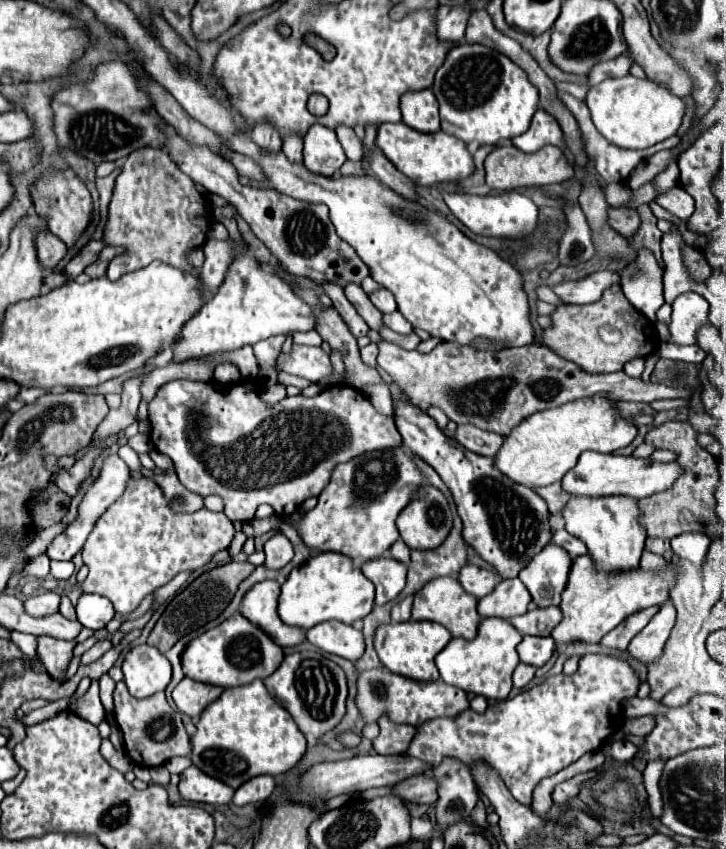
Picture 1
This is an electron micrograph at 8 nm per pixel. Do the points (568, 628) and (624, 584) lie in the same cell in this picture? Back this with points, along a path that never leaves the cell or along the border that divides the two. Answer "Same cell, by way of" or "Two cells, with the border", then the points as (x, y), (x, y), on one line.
Same cell, by way of (588, 618)

